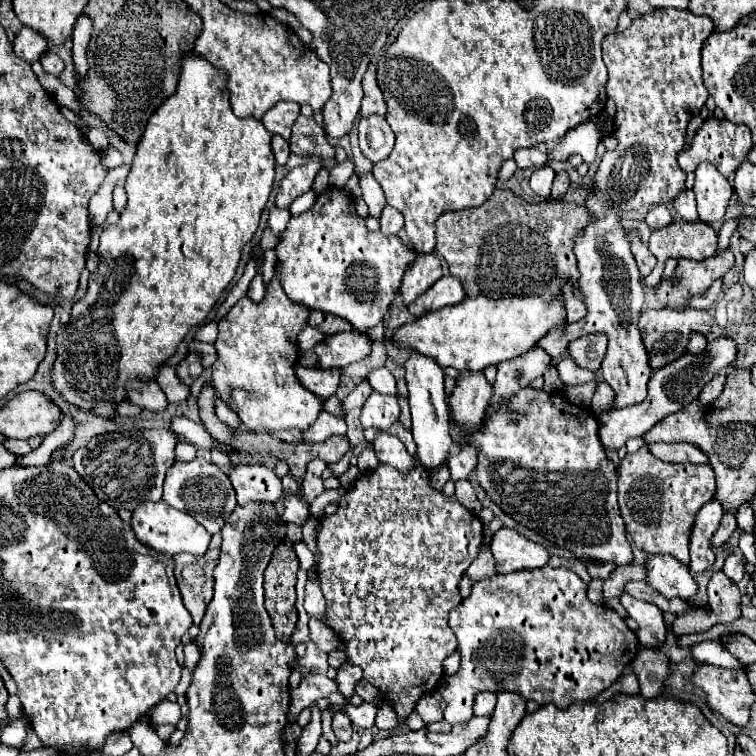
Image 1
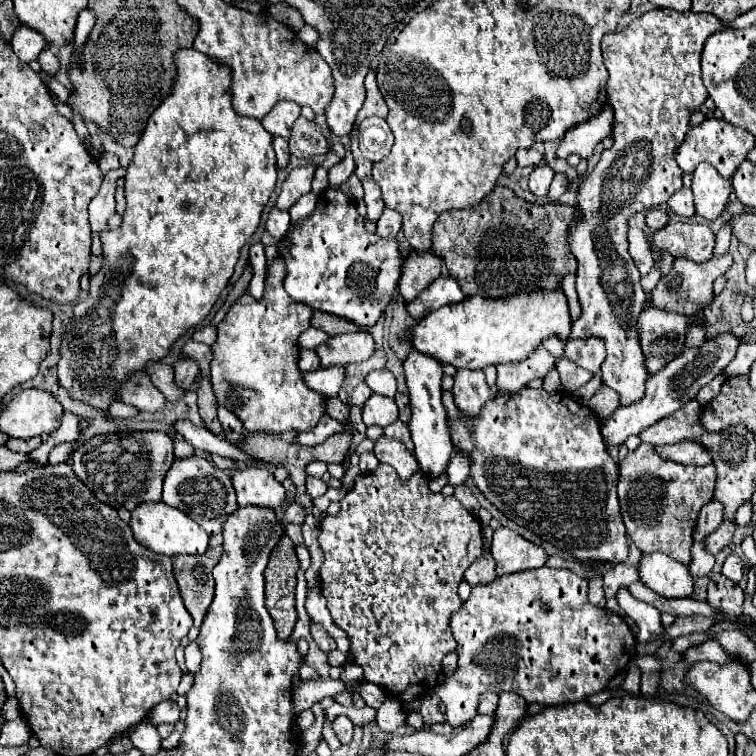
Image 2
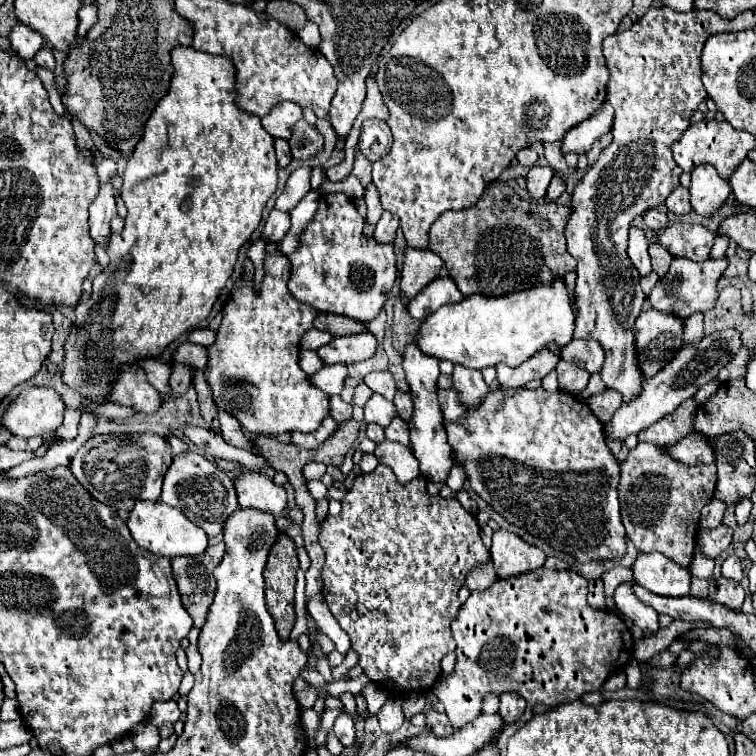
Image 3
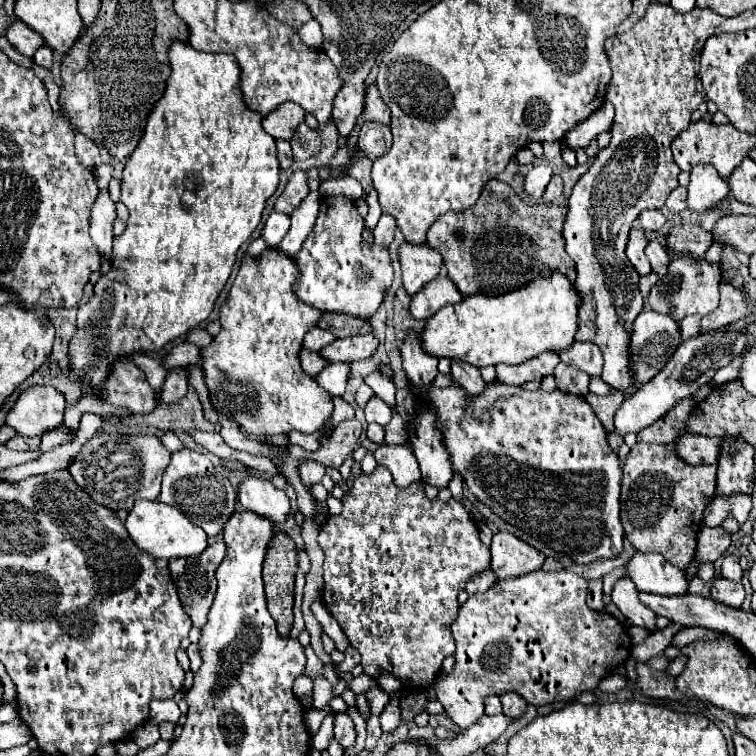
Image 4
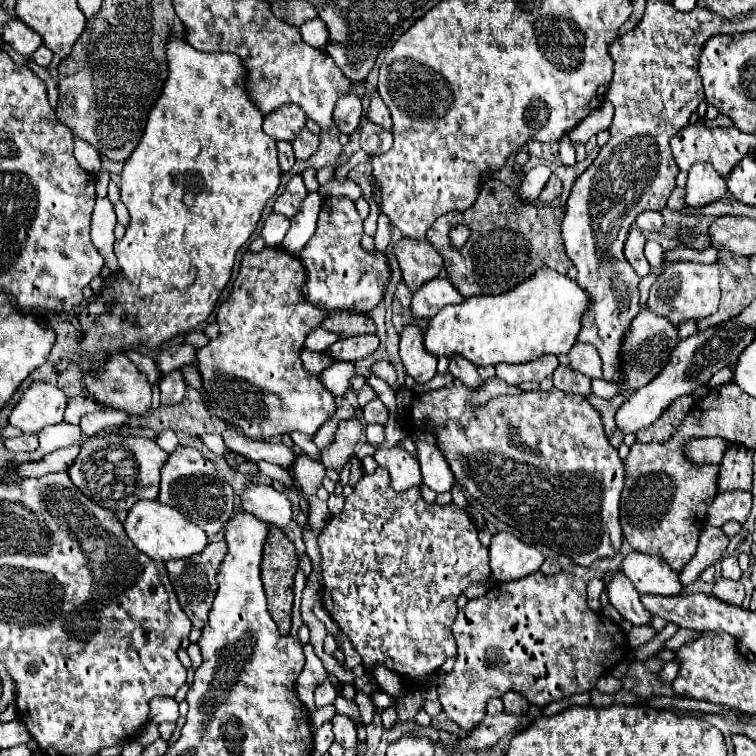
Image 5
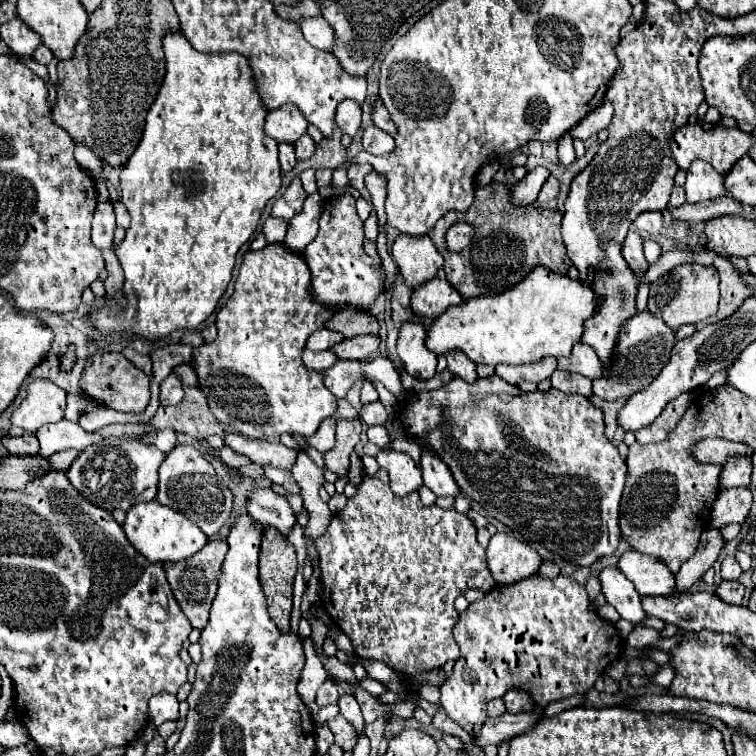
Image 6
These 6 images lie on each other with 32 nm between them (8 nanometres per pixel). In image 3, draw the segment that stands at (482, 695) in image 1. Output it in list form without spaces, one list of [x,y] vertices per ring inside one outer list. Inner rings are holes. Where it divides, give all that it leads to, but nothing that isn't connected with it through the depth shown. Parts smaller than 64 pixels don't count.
[[[486,694],[484,700],[482,700],[482,712],[484,714],[498,714],[498,696],[496,694]]]

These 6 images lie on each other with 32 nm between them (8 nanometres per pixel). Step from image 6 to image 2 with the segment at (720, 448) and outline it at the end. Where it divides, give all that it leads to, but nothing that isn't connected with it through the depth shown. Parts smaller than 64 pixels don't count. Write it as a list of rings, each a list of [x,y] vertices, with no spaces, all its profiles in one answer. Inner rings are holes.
[[[684,440],[672,446],[654,446],[654,452],[664,460],[674,460],[680,464],[712,464],[708,452],[704,452],[704,448],[700,448],[700,444],[692,440]]]

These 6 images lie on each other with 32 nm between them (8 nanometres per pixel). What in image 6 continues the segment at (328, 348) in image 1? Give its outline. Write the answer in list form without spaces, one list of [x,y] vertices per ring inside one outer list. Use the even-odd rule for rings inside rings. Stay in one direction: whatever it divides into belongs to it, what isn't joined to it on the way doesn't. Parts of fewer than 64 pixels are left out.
[[[366,334],[366,336],[354,336],[354,338],[346,338],[338,344],[332,346],[334,354],[342,360],[366,360],[380,344],[378,336]]]

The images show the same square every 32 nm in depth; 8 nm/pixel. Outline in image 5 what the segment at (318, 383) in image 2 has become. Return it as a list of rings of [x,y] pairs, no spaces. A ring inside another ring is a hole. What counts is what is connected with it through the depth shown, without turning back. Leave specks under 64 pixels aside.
[[[332,362],[324,372],[320,372],[320,382],[334,396],[344,396],[352,376],[354,376],[352,362]]]

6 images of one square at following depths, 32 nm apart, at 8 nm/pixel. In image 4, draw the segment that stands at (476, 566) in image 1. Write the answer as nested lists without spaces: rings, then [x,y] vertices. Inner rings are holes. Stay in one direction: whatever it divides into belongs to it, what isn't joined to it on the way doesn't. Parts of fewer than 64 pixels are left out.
[[[486,568],[484,572],[480,572],[480,574],[476,574],[476,576],[472,576],[472,578],[468,580],[468,584],[466,584],[466,592],[468,592],[468,594],[484,592],[484,590],[488,590],[494,582],[496,582],[496,576],[494,576],[492,568]]]

